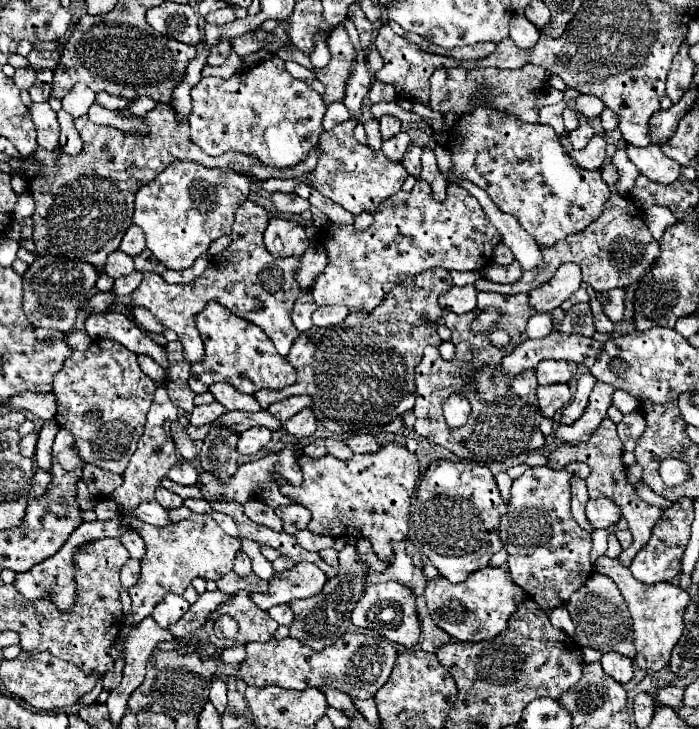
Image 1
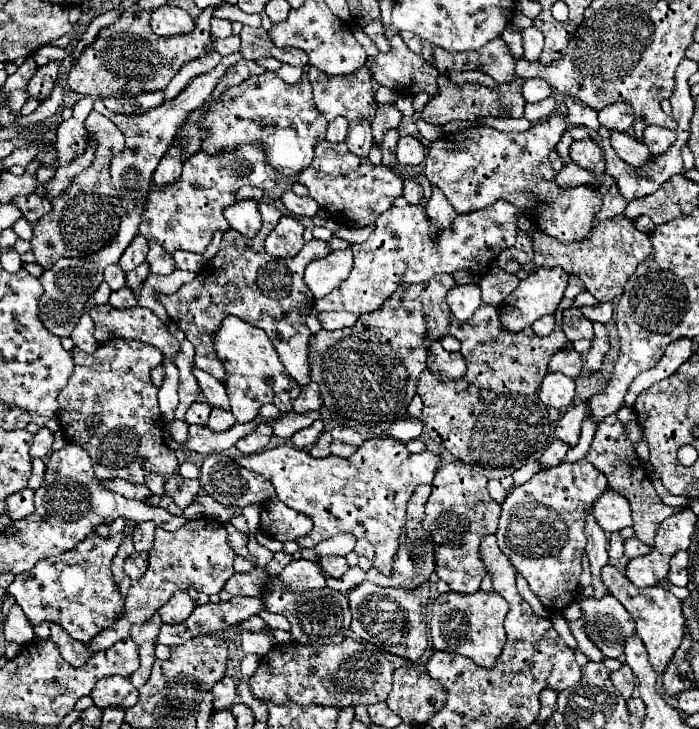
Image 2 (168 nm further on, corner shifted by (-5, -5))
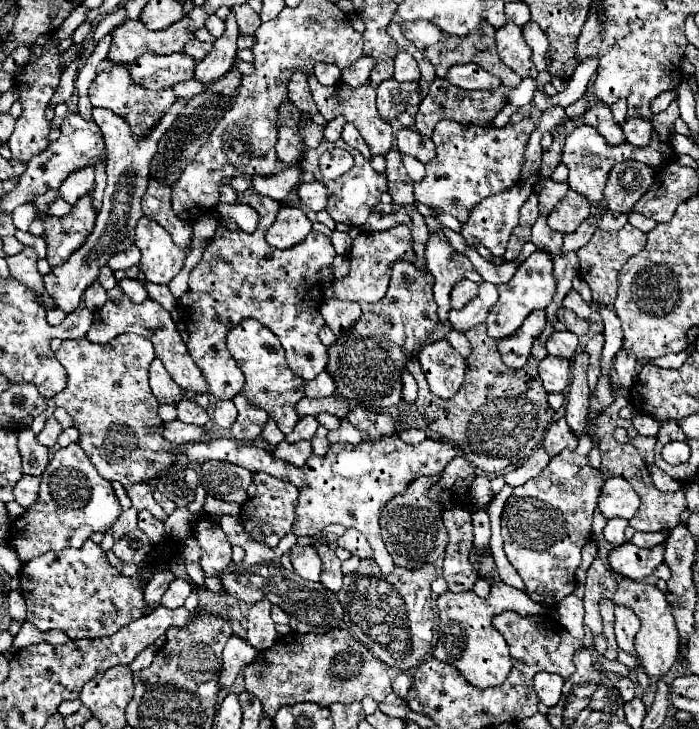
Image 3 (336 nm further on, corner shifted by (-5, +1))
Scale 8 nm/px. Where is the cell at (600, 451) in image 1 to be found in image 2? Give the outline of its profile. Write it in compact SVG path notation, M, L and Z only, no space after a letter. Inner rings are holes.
M609 415L605 417L605 421L601 421L601 425L597 427L597 433L593 437L591 449L587 453L587 461L591 461L605 477L609 483L609 489L623 495L633 509L633 529L635 529L635 537L639 541L643 541L645 545L653 547L653 537L657 533L657 527L661 525L663 519L671 517L673 513L677 513L679 509L673 509L669 505L665 505L659 495L655 493L647 473L645 473L645 465L643 461L639 461L633 445L629 445L629 439L623 435L623 423L615 417ZM633 455L635 455L635 463L633 463Z

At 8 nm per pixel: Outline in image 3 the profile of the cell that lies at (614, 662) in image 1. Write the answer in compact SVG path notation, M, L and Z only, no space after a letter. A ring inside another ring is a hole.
M607 673L607 677L619 689L623 701L631 701L635 697L635 683L629 677L621 677L617 673Z

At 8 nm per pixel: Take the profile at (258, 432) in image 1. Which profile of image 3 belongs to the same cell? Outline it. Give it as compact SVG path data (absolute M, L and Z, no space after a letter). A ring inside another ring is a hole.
M237 393L233 397L233 403L239 409L237 421L231 427L233 437L237 441L243 441L243 443L255 441L261 435L261 431L263 431L263 427L267 423L265 411L259 409L259 407L255 407L255 405L251 405L243 393Z

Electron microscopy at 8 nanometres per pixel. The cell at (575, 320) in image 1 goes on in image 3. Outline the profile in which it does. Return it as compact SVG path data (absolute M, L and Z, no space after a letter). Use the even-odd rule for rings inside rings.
M559 309L557 311L557 319L571 331L571 333L575 333L577 337L583 337L585 333L587 333L587 327L589 327L589 323L585 321L585 319L581 319L581 317L577 317L577 315L573 315L571 311L565 311L565 309Z

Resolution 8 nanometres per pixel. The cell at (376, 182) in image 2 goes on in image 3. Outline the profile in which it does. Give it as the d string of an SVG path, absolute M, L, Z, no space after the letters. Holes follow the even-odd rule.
M339 139L339 141L335 141L335 143L323 141L323 143L321 143L321 147L311 149L311 151L307 153L307 159L301 163L301 167L303 167L303 171L311 171L311 173L317 177L317 181L321 181L321 183L325 183L325 185L327 185L327 189L329 189L327 213L331 215L331 219L333 219L335 223L363 225L363 223L367 221L367 217L369 217L371 209L379 203L381 195L387 191L387 177L385 177L385 175L379 175L379 173L371 167L371 163L369 163L369 161L367 161L367 159L357 151L357 149L351 149L351 147L349 147L347 143L343 143L341 139ZM333 147L339 147L339 149L349 151L349 153L353 155L353 159L355 159L355 165L351 167L351 171L349 171L349 173L341 175L341 177L339 177L339 179L335 179L335 181L329 181L329 179L325 179L325 177L321 175L321 171L319 171L319 155L323 155L327 149L333 149Z

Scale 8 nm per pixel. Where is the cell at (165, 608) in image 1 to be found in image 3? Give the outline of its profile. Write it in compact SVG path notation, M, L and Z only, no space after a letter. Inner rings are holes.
M175 579L169 583L169 589L165 591L165 595L161 597L161 605L163 607L169 607L169 609L175 609L175 607L181 607L185 603L185 599L189 597L191 593L191 585L183 579Z

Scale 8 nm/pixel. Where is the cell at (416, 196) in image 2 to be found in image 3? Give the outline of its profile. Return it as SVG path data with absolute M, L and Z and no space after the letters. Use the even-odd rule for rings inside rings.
M392 203L378 204L373 213L369 214L366 223L361 227L362 232L374 232L393 229L397 225L407 225L413 231L413 253L415 253L415 261L413 265L427 275L427 267L425 267L425 245L429 239L429 231L425 225L425 217L419 215L415 211L413 205L409 207L397 207Z

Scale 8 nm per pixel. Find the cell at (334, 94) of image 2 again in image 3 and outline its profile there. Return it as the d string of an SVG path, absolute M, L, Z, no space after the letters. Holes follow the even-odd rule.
M309 75L309 87L311 87L311 93L313 93L313 99L317 103L319 113L327 121L331 121L337 115L343 115L349 123L353 123L357 127L357 131L361 133L361 137L365 139L365 143L371 149L371 157L387 155L387 151L393 147L393 129L379 115L379 111L375 107L375 89L369 83L361 85L359 89L349 89L349 87L345 87L345 83L335 83L333 87L325 87L325 85L317 83L315 75Z

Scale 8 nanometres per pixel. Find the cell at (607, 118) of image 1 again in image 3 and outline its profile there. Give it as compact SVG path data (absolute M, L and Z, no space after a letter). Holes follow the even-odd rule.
M619 99L617 103L613 103L611 111L613 111L613 119L615 119L617 125L625 123L625 119L627 119L627 103L623 99Z

